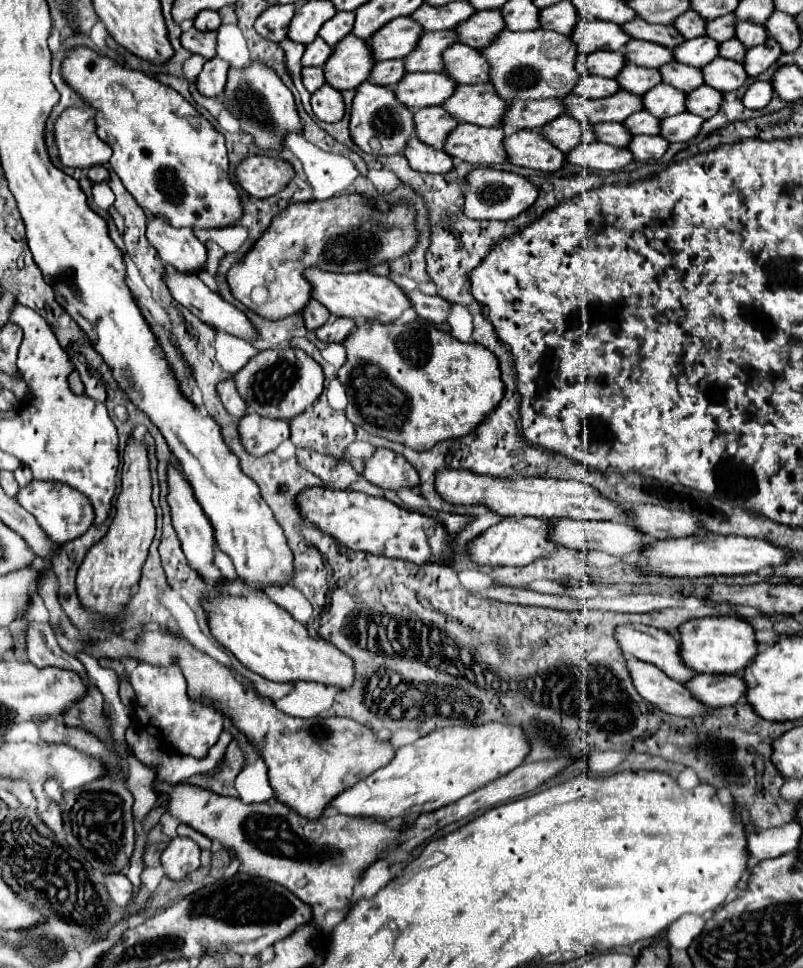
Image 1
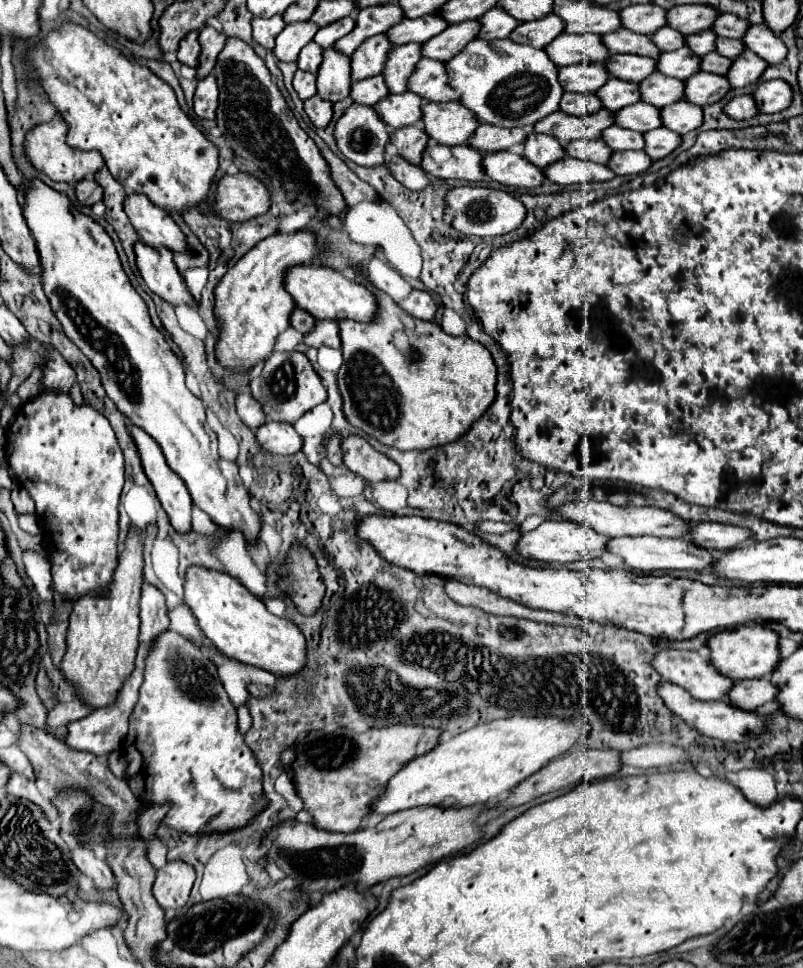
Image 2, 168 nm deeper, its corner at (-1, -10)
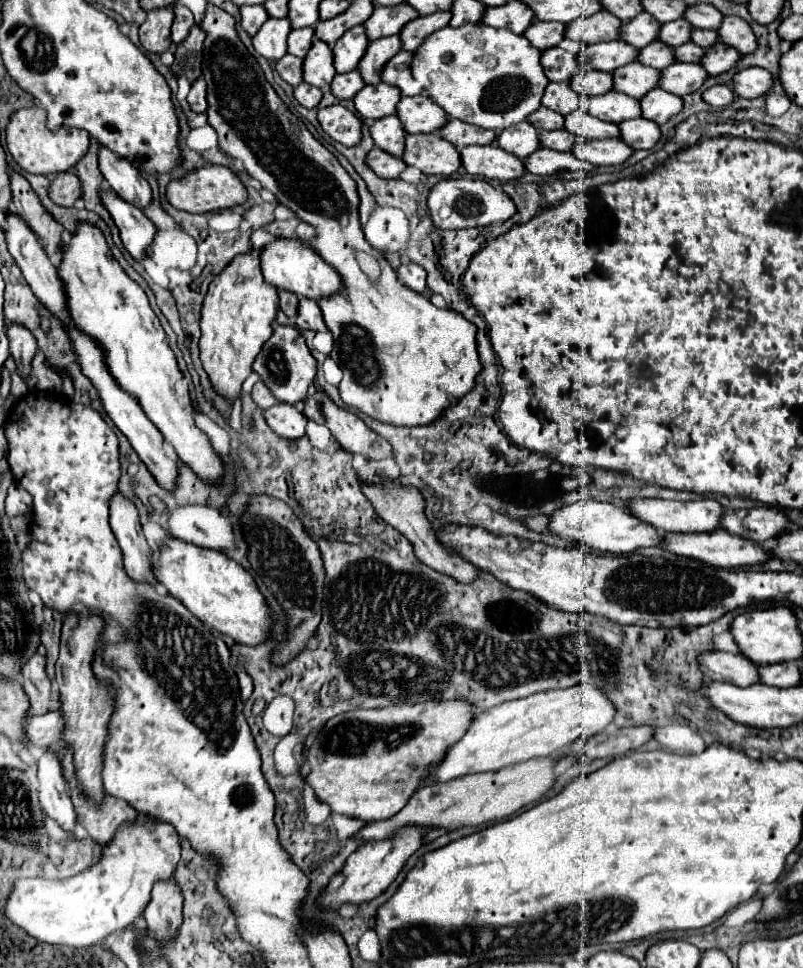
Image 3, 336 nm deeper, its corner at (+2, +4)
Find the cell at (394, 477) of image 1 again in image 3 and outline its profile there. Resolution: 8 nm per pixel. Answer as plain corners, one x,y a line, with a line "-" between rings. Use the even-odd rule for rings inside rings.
315,392
313,396
309,396
305,400
305,416
309,420
315,420
317,424
327,426
331,430
331,434
335,436
335,440
341,444
341,448
351,452
351,454
361,454
367,460
383,460
383,458
391,458
393,456
393,446
383,436
379,436
369,426
365,426
363,420
359,420
353,412
347,412
347,410
341,410
339,406
335,406
327,398
325,392

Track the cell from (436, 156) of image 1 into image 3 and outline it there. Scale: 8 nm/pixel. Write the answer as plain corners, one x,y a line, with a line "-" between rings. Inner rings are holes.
373,148
365,160
369,164
369,168
379,174
381,178
399,178
399,174
407,168
407,164
401,160
401,158
395,158
391,156
389,152
385,150
377,150

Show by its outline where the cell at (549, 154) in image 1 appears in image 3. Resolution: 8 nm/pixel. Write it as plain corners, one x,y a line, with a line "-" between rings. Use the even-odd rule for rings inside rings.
467,146
461,152
463,168
469,174
483,176
487,180
517,180
525,174
525,164
517,156
505,152
503,148
489,146

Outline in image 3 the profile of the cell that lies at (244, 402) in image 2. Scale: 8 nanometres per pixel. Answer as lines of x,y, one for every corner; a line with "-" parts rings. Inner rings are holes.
257,382
257,384
253,386
251,398
253,398
253,402
255,402
257,406
261,406
261,410
267,410
267,408
271,408
271,406
277,402
263,382

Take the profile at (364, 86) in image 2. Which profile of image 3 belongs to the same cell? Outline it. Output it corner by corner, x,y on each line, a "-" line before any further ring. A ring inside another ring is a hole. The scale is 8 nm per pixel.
351,70
345,74
337,74
331,82
331,92
339,98
339,100
347,100
353,98
361,88
365,86
359,70

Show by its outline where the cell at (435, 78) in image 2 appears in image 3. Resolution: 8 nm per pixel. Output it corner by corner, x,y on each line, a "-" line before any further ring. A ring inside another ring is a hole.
401,50
397,56
393,56
389,60
389,64
385,64
385,70
381,74
383,82
399,86
399,90
401,90
403,96
423,94
421,84
411,74
411,62
413,62
413,52

